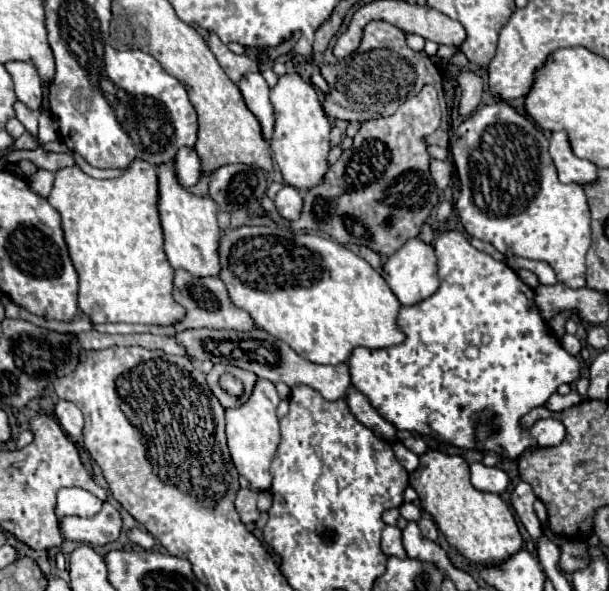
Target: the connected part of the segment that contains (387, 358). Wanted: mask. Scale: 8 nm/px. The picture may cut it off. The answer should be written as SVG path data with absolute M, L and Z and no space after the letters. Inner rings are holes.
M457 230L443 232L433 242L433 248L435 248L435 254L437 254L437 260L439 260L439 280L441 280L439 290L433 296L429 296L429 298L425 298L425 300L421 300L413 306L403 306L401 308L399 326L407 334L407 340L403 344L391 346L391 348L381 348L381 350L369 350L369 348L355 348L353 350L351 358L349 358L349 370L351 370L353 386L359 392L363 392L369 398L369 402L373 404L373 408L385 420L389 420L397 430L407 430L407 432L413 432L413 434L419 434L419 436L429 436L429 438L435 438L435 440L443 440L443 442L453 444L453 446L463 448L463 450L493 452L493 454L499 454L499 456L509 458L509 460L519 460L525 452L533 452L533 450L549 448L549 446L559 446L565 440L565 426L559 420L537 420L531 428L521 426L521 418L529 410L533 410L537 406L545 406L549 396L555 394L561 384L571 384L575 378L579 378L579 370L581 370L579 360L563 350L563 346L557 340L557 336L553 334L551 326L541 318L541 312L535 304L535 290L527 288L527 284L517 276L517 272L511 270L505 262L497 262L497 260L489 258L489 254L473 248L471 242Z

